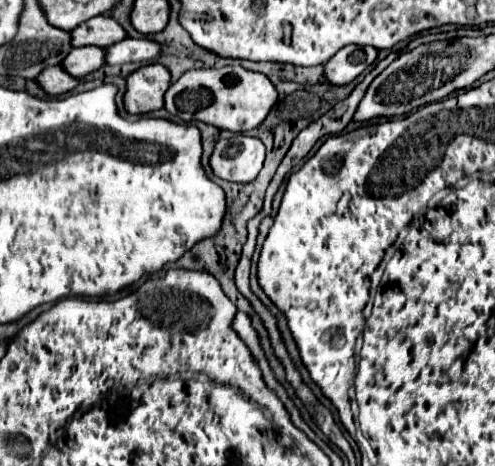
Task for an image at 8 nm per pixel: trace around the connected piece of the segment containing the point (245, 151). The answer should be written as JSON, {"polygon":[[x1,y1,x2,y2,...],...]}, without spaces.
{"polygon":[[233,134,217,142,211,154,211,168,223,180,251,182,262,169,265,156,265,144,259,138]]}

